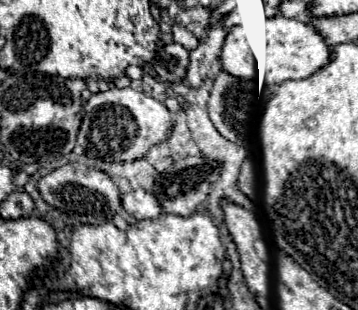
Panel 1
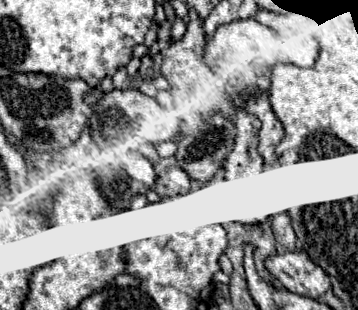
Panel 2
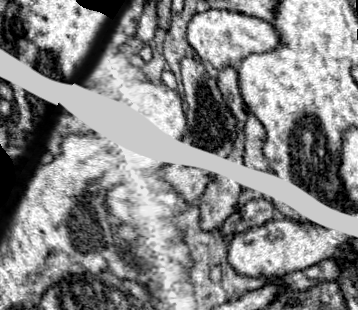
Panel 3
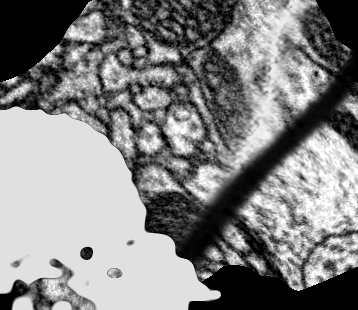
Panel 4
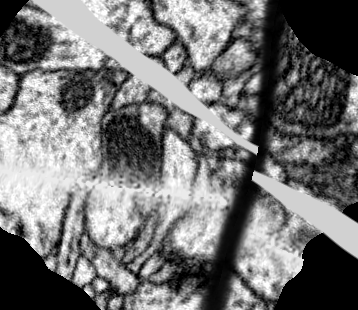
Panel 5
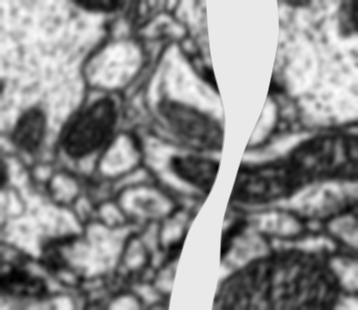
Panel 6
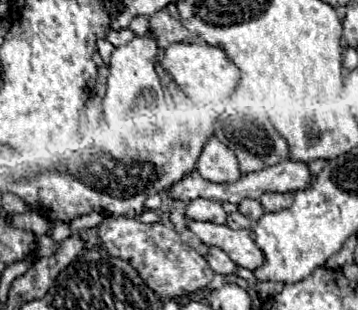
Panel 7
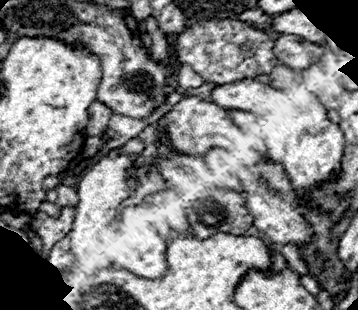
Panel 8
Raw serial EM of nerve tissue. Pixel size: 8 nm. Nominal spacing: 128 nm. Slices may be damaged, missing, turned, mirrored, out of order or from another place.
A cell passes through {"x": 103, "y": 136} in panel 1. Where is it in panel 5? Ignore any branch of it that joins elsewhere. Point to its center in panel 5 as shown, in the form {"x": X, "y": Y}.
{"x": 179, "y": 158}

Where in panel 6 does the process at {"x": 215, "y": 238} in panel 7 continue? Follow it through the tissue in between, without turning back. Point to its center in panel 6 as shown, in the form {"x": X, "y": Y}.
{"x": 95, "y": 257}

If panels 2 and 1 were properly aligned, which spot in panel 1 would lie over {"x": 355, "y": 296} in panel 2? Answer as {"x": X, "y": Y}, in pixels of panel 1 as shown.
{"x": 338, "y": 274}

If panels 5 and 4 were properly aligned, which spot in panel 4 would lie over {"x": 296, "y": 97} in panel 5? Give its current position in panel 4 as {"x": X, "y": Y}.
{"x": 204, "y": 18}

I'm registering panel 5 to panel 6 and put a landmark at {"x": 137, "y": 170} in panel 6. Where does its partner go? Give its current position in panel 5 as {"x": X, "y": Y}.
{"x": 192, "y": 148}

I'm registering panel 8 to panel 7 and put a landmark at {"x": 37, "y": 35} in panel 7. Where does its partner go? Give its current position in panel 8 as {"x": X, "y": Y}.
{"x": 7, "y": 160}

